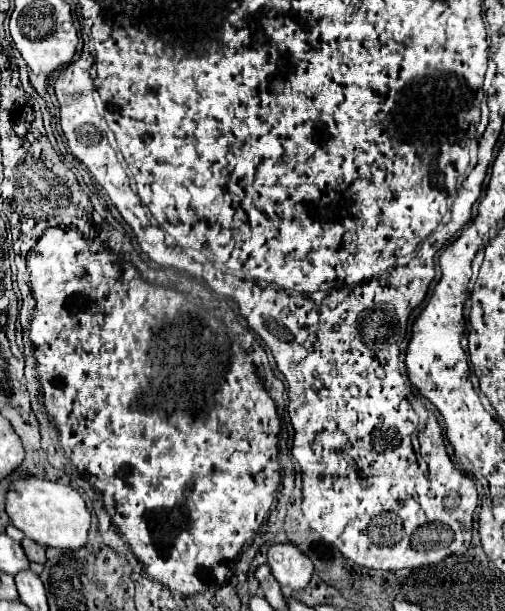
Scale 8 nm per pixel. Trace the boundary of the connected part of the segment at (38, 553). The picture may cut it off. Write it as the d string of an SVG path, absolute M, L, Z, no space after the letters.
M23 539L21 541L21 545L23 545L23 549L25 549L25 553L27 553L27 559L29 561L35 561L35 563L45 563L45 547L41 545L41 543L37 543L37 541L31 541L31 539Z

